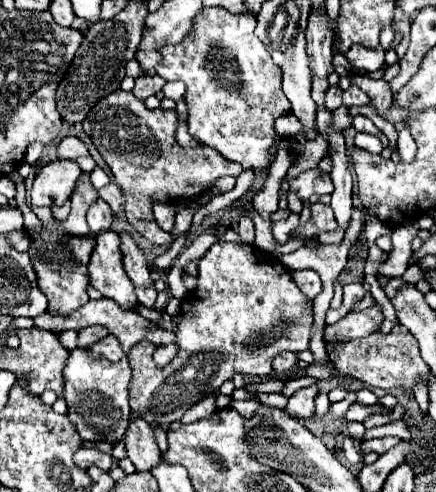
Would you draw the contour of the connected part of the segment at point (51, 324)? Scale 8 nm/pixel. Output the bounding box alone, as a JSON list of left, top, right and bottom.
[34,297,156,351]

